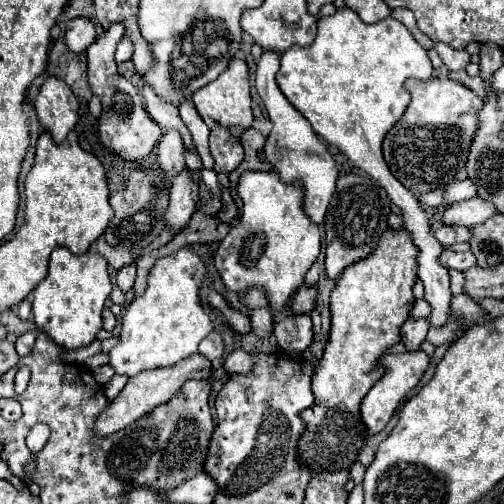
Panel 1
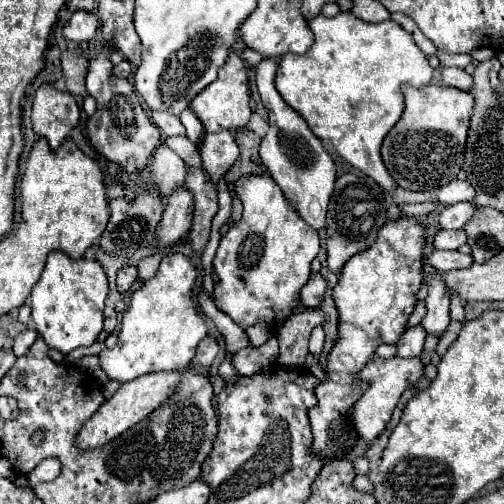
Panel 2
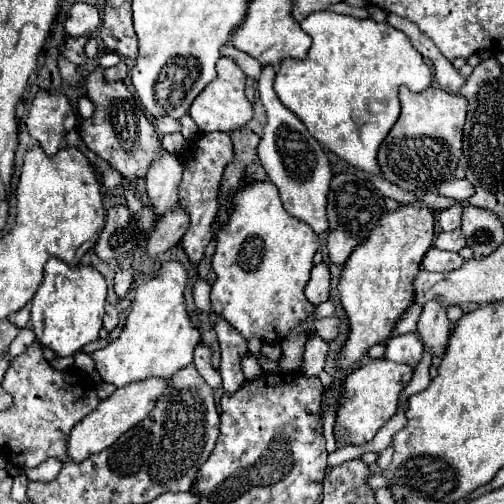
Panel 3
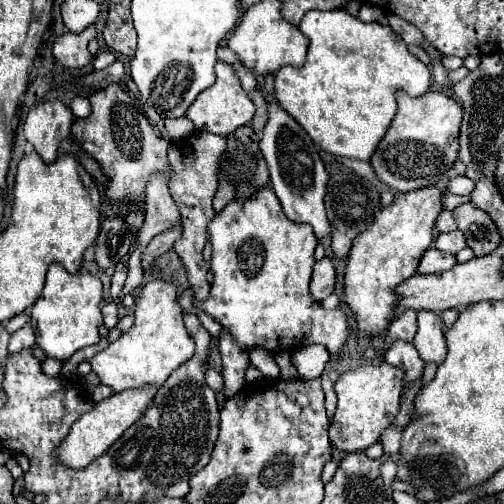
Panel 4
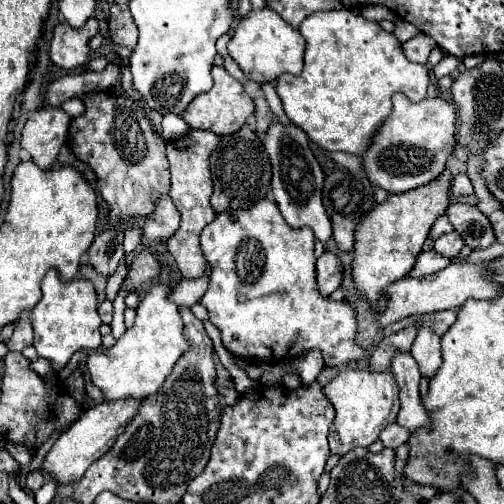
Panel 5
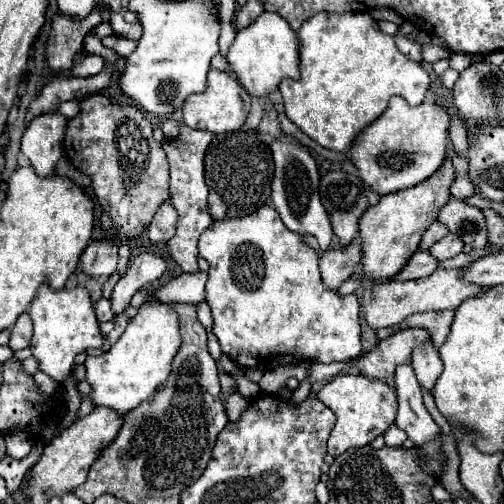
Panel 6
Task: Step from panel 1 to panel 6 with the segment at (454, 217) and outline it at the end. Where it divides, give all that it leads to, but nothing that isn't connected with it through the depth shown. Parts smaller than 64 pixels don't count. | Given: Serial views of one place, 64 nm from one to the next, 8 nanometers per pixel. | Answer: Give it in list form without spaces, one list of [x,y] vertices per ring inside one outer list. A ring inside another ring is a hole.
[[[434,222],[430,224],[430,228],[424,232],[422,236],[422,244],[420,244],[420,250],[430,250],[432,244],[436,244],[440,238],[444,238],[450,230],[442,224],[442,222]]]

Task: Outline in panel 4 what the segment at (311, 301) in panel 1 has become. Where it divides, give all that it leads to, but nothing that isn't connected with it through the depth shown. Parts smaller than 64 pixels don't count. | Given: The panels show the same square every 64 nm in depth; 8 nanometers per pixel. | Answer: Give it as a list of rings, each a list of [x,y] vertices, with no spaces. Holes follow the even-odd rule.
[[[322,258],[320,262],[314,264],[314,272],[312,272],[312,280],[310,280],[310,294],[316,302],[326,300],[332,292],[334,292],[334,266],[332,266],[332,258]]]

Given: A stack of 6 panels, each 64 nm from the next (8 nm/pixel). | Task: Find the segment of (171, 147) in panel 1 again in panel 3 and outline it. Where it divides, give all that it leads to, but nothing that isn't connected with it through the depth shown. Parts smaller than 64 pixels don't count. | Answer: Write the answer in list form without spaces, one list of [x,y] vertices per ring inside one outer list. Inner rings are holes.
[[[160,154],[146,174],[146,194],[156,214],[162,216],[166,210],[174,208],[178,202],[178,186],[182,180],[182,162],[176,154]]]

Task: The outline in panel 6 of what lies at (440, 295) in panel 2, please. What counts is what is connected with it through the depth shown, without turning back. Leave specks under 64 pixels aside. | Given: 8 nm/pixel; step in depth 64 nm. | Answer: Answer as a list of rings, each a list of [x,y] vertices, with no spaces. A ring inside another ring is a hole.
[[[432,340],[422,342],[420,346],[414,348],[412,366],[414,366],[414,372],[416,372],[420,386],[426,386],[428,390],[432,390],[436,378],[442,372],[442,360],[440,360],[438,350],[436,350]]]

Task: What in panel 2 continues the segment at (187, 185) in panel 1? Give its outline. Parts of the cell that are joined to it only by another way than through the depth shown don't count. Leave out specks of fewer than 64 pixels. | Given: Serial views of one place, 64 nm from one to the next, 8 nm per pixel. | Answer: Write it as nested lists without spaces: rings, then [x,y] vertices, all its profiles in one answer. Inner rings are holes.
[[[178,186],[166,202],[166,210],[158,228],[158,248],[166,248],[180,240],[192,228],[192,194],[188,188]]]

